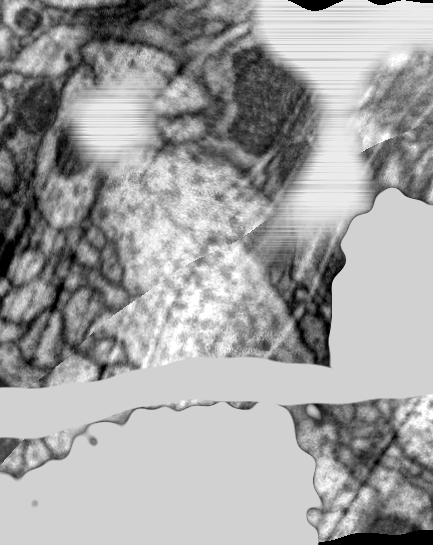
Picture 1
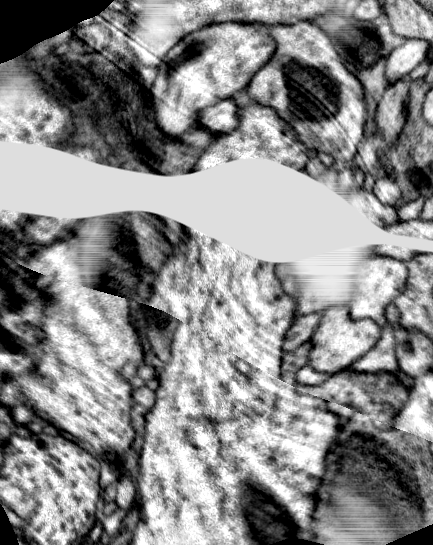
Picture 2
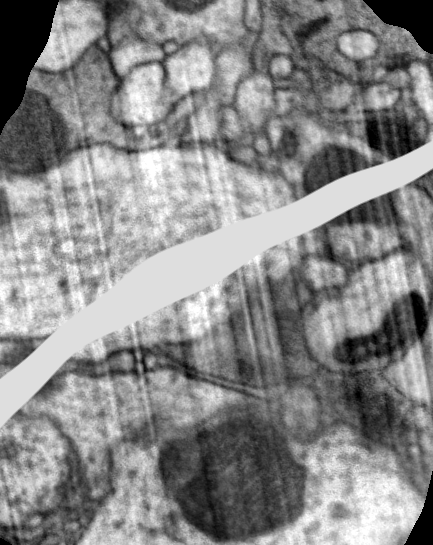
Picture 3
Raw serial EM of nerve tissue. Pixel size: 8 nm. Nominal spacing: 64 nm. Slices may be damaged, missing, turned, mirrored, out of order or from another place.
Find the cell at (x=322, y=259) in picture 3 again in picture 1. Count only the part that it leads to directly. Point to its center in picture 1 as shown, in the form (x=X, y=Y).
(x=183, y=129)

